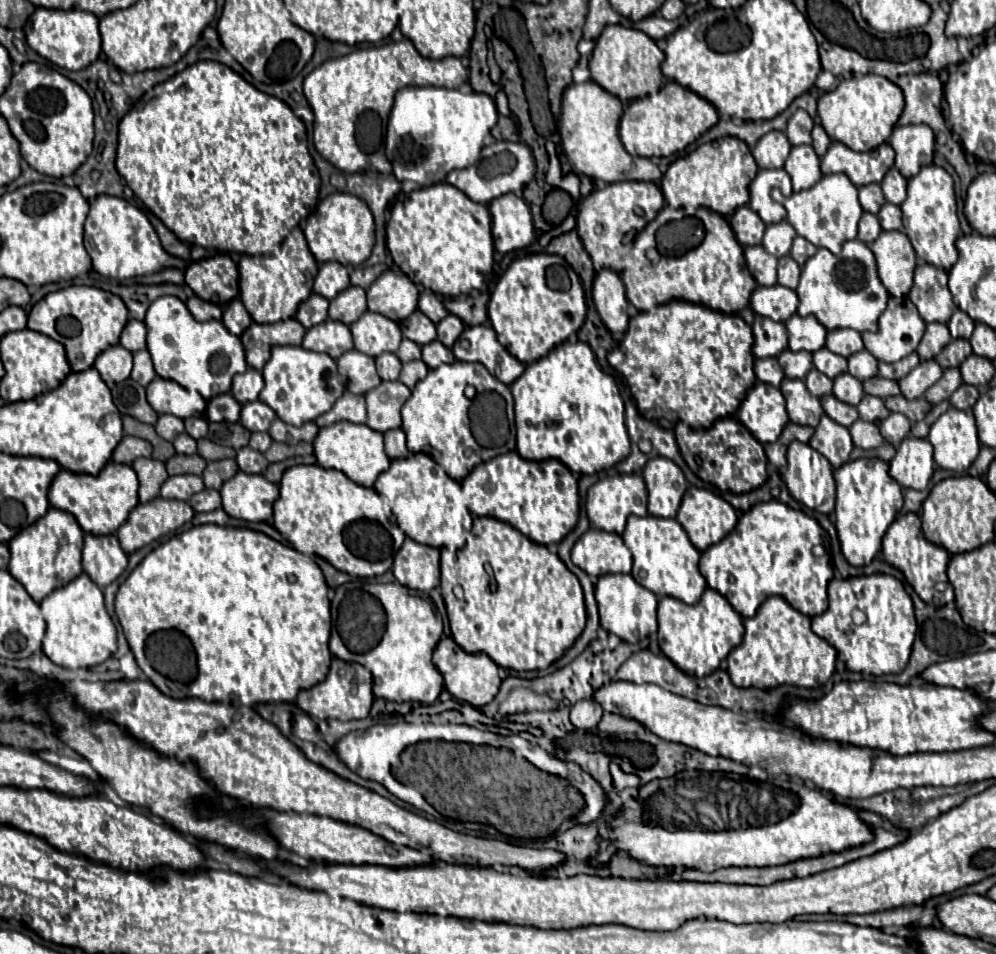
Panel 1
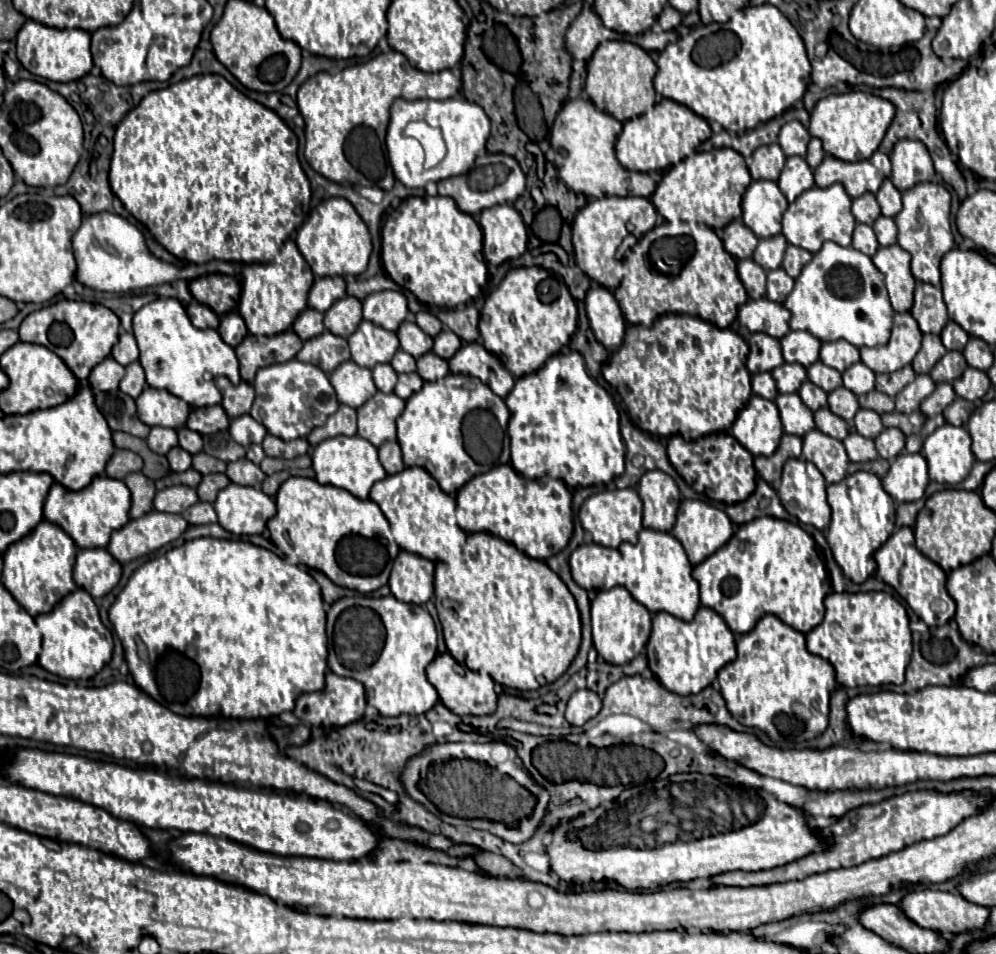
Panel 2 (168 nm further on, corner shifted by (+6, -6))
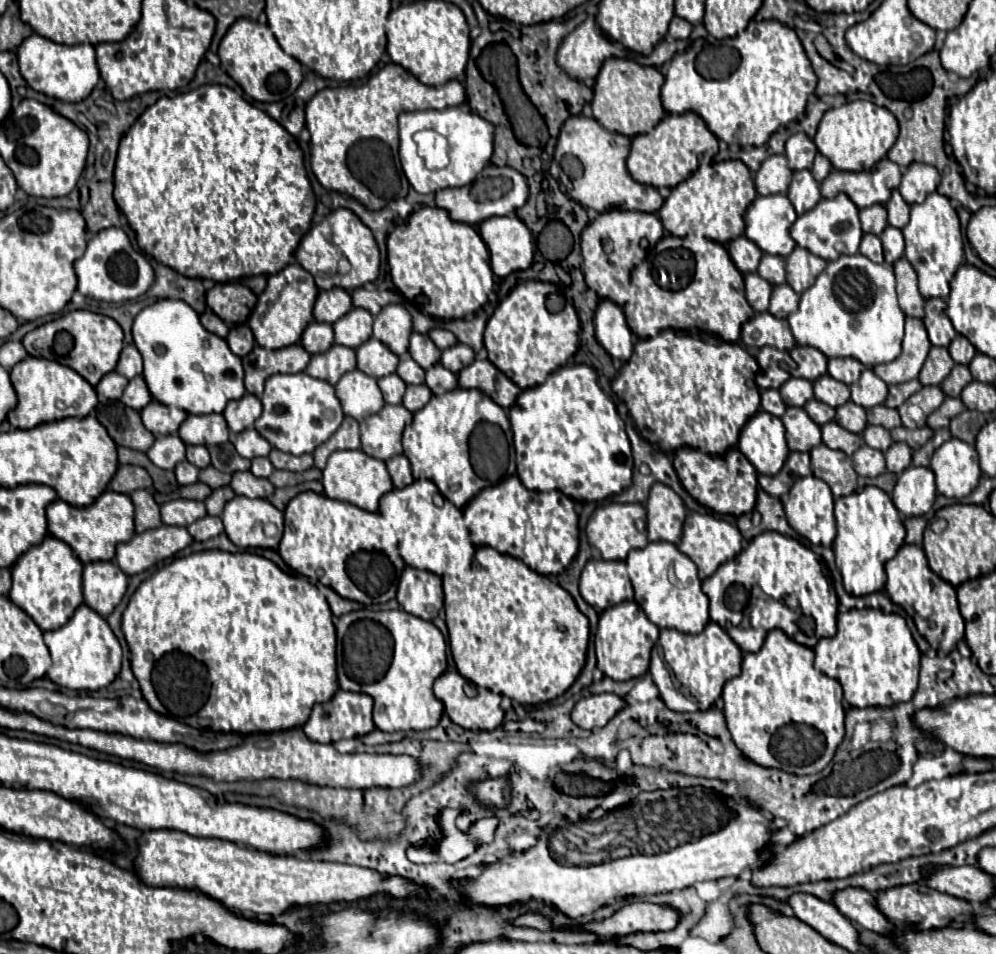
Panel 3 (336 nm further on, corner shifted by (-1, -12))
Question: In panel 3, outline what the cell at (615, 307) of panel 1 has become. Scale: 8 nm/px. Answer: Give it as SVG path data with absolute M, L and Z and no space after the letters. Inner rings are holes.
M601 300L595 312L597 342L617 360L627 362L633 352L633 334L625 322L621 306L611 300Z

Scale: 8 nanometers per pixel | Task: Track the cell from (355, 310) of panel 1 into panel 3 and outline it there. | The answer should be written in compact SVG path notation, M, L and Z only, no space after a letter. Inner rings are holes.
M351 308L347 316L341 316L335 324L335 344L357 348L371 338L373 316L365 308Z

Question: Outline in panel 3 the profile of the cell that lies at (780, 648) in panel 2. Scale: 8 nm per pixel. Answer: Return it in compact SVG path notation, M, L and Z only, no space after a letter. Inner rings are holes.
M771 630L759 652L745 652L741 674L727 680L723 686L723 702L723 712L733 742L745 754L745 758L753 760L759 766L781 768L793 774L815 774L831 762L845 734L845 706L841 684L837 680L831 680L829 676L823 676L823 672L815 670L813 650L803 644L795 644L795 640L791 640L781 630Z

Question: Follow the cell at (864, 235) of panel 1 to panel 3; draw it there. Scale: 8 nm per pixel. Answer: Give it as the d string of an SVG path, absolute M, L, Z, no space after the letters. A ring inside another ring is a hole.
M863 234L859 252L861 252L863 256L867 256L869 260L877 262L877 264L883 264L883 262L885 262L883 250L881 250L881 240L879 240L879 236L875 236L875 234Z

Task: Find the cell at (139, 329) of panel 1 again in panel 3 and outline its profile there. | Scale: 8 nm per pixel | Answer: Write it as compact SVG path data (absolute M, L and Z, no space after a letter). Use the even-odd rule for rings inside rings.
M127 344L121 352L121 358L117 362L117 372L127 376L127 378L133 378L133 376L139 376L143 372L143 358L139 354L139 350L133 346L133 344Z

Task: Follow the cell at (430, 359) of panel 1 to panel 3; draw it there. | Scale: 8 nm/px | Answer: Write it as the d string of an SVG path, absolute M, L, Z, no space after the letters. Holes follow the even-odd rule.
M433 364L431 368L427 368L427 386L431 388L433 394L443 394L447 390L453 390L457 386L457 376L443 368L443 364Z

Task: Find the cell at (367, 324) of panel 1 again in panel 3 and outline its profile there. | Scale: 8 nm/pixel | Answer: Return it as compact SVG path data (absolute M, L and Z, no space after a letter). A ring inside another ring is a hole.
M369 338L355 352L357 352L357 368L373 378L393 374L399 364L399 356L395 352L391 352L377 338Z

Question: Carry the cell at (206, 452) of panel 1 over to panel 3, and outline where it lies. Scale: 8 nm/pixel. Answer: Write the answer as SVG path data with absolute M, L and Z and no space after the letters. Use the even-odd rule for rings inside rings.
M207 466L207 468L199 470L199 480L211 488L221 488L221 486L227 486L231 482L231 474L225 474L213 466Z

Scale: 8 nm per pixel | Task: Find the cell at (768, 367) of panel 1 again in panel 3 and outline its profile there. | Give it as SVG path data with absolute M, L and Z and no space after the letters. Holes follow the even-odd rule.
M767 388L767 390L761 390L761 408L773 416L783 416L785 412L785 404L779 396L779 390L775 388Z

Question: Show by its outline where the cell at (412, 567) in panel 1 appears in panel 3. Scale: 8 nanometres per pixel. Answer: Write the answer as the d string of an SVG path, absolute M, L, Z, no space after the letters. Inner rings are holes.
M407 566L399 580L397 602L409 614L415 614L423 620L433 620L443 608L441 576Z

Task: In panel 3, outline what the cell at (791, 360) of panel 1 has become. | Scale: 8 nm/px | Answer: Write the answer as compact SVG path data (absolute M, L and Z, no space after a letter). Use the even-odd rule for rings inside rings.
M791 378L779 388L779 392L787 406L805 406L805 402L813 398L813 384L809 380Z

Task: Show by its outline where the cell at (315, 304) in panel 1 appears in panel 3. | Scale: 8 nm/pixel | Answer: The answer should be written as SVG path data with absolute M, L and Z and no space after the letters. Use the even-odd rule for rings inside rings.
M311 322L301 336L301 344L309 354L329 350L329 346L333 344L333 326L327 322Z

